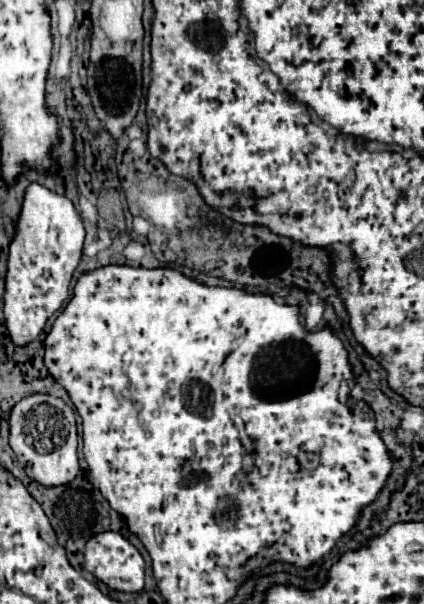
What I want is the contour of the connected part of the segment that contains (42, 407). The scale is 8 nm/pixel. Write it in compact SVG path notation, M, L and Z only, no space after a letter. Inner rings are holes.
M31 394L19 400L11 410L9 426L9 446L15 454L15 460L25 468L25 474L31 480L43 486L59 486L71 482L77 476L79 436L75 426L75 412L61 398L49 394Z

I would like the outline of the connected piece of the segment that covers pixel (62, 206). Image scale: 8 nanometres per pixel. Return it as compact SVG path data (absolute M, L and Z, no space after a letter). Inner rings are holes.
M37 182L29 184L25 190L25 198L21 204L21 214L15 226L15 236L9 244L9 258L7 258L7 276L5 276L5 324L9 330L9 336L15 344L23 346L29 344L39 336L49 316L53 316L65 300L69 300L69 282L71 276L79 264L82 256L82 248L85 239L83 220L75 208L75 204L65 196L57 194Z

